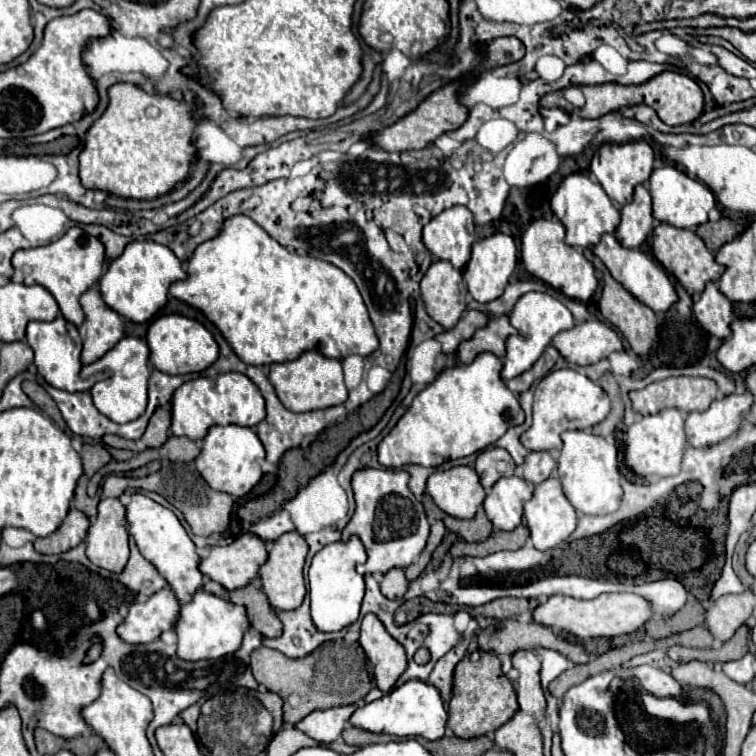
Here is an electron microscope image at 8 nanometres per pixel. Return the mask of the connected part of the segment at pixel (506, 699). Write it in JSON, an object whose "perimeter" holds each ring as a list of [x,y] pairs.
{"perimeter":[[[478,649],[474,657],[464,657],[454,671],[454,697],[448,705],[448,727],[456,737],[472,739],[494,733],[518,711],[518,695],[512,681],[502,671],[494,653]]]}

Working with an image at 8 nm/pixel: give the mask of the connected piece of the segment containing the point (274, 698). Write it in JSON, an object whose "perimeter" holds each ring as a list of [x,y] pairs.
{"perimeter":[[[262,691],[262,695],[256,695],[256,699],[270,711],[274,717],[274,733],[282,727],[282,699],[272,691]]]}

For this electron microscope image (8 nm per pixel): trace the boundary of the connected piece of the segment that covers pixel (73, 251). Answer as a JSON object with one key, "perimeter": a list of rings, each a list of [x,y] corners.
{"perimeter":[[[72,227],[58,241],[52,241],[44,247],[16,251],[12,257],[12,265],[16,269],[30,267],[30,273],[24,277],[24,283],[46,287],[58,301],[60,313],[64,315],[64,319],[70,321],[72,325],[80,327],[84,321],[84,311],[82,311],[78,299],[86,289],[94,287],[98,283],[98,279],[102,277],[104,245],[96,237],[84,233],[80,227]]]}

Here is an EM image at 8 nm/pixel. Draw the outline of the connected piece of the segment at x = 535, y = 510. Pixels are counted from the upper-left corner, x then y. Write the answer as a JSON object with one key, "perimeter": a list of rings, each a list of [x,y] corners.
{"perimeter":[[[550,477],[550,479],[542,481],[540,485],[536,485],[534,497],[524,507],[524,517],[526,517],[528,529],[530,529],[530,539],[532,539],[534,547],[540,551],[548,551],[548,549],[558,547],[576,529],[576,511],[570,505],[570,501],[566,499],[558,477]]]}

